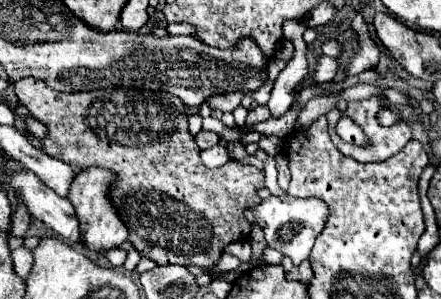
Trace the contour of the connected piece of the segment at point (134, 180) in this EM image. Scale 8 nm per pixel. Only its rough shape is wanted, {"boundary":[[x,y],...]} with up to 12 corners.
{"boundary":[[18,81],[46,153],[118,175],[134,249],[210,269],[264,173],[160,91]]}

